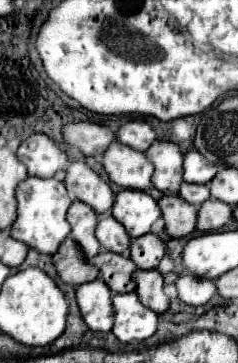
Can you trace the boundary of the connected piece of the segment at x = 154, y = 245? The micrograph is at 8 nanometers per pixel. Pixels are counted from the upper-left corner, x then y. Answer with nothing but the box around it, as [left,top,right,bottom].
[129,234,165,268]

